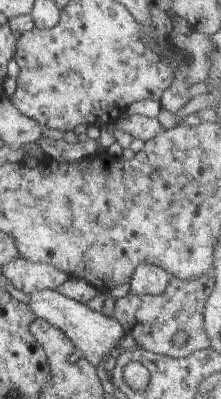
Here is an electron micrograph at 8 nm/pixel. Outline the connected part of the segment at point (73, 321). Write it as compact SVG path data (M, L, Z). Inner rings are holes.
M41 290L33 292L30 296L28 305L36 318L47 320L51 325L59 328L76 345L76 354L83 356L85 360L89 360L96 368L111 353L116 353L117 347L115 346L121 340L121 336L126 334L116 319L109 318L102 312L91 310L85 303L79 303L62 296L57 290ZM103 344L107 344L105 350L103 350Z

